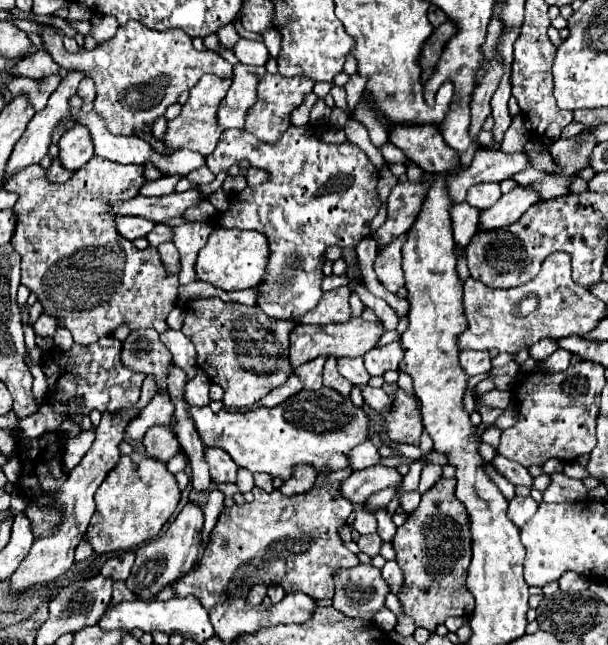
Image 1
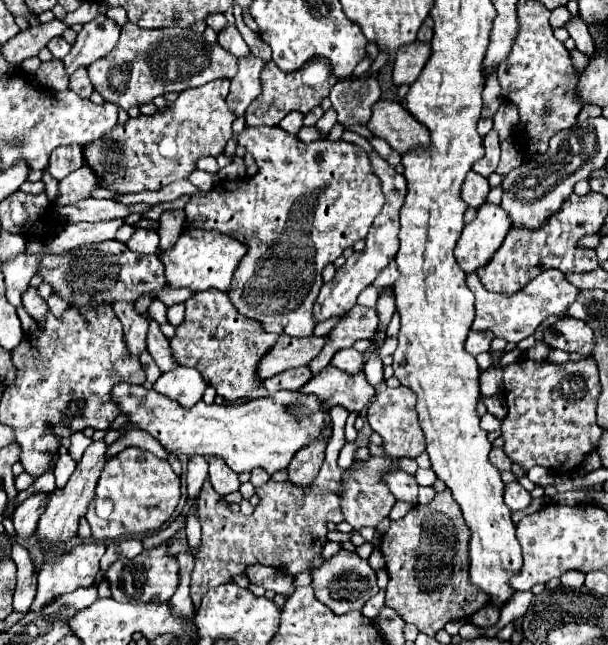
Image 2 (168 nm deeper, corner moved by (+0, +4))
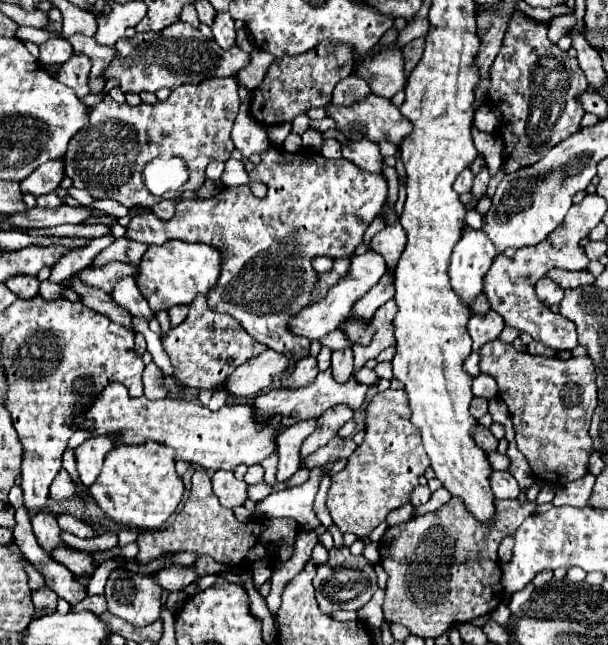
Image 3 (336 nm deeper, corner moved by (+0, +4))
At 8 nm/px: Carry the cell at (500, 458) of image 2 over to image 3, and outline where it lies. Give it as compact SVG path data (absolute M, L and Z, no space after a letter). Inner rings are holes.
M478 424L478 430L474 430L474 442L484 450L484 452L494 452L498 446L498 440L492 436L492 432L484 426Z

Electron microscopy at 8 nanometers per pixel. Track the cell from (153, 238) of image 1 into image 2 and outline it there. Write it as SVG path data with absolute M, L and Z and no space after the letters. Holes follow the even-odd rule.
M138 228L134 232L134 236L126 242L126 246L134 252L142 252L142 254L152 254L158 252L158 234L156 230L146 230L146 228Z

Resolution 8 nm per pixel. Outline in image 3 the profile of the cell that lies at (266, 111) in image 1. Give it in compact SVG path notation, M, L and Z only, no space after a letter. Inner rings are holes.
M318 44L318 48L306 52L306 56L288 56L286 60L274 60L264 86L252 90L250 114L262 126L274 126L280 122L292 122L298 114L310 108L326 106L332 100L334 86L350 76L354 70L354 56L346 44Z

